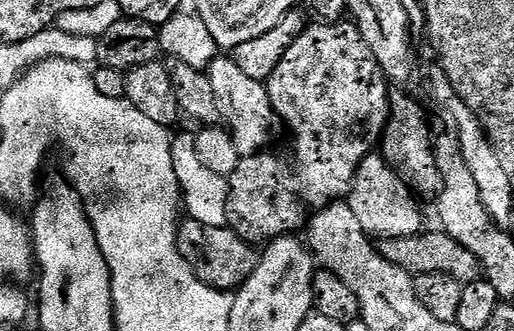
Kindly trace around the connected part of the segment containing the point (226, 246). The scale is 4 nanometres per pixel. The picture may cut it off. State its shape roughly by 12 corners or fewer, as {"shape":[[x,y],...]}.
{"shape":[[185,218],[182,257],[208,287],[235,292],[257,248],[231,227]]}

